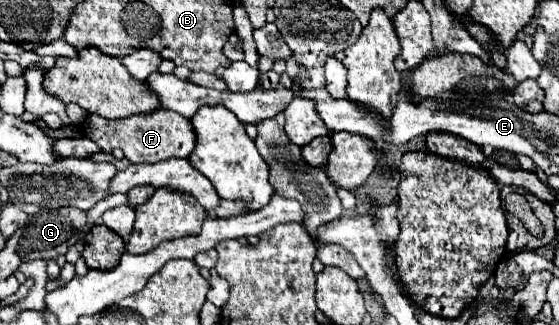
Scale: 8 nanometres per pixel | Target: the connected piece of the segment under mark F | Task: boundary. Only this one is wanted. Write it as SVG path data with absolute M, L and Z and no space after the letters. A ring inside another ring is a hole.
M155 109L151 113L131 115L125 119L105 119L97 113L91 113L81 125L81 131L85 137L97 143L103 153L111 153L113 149L119 147L133 165L159 163L171 157L189 157L189 151L193 151L193 143L195 143L193 127L189 127L189 119L165 109Z

